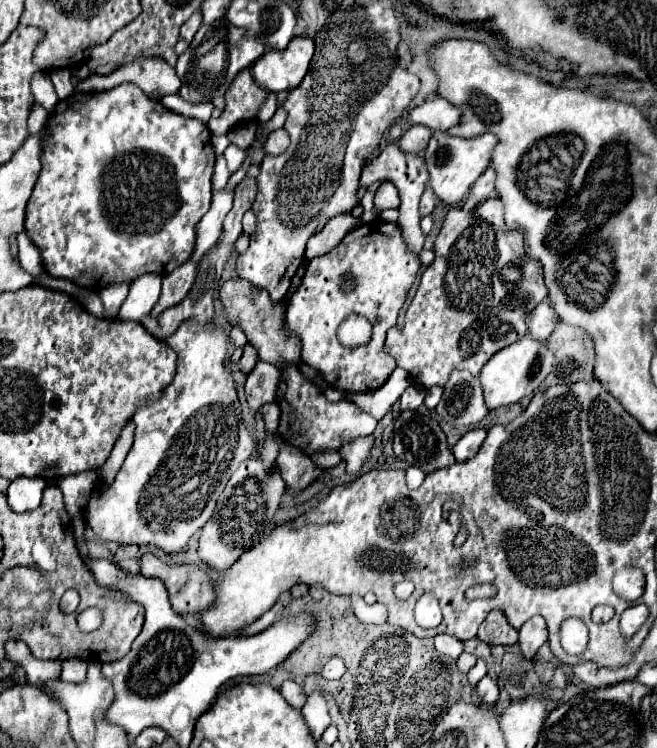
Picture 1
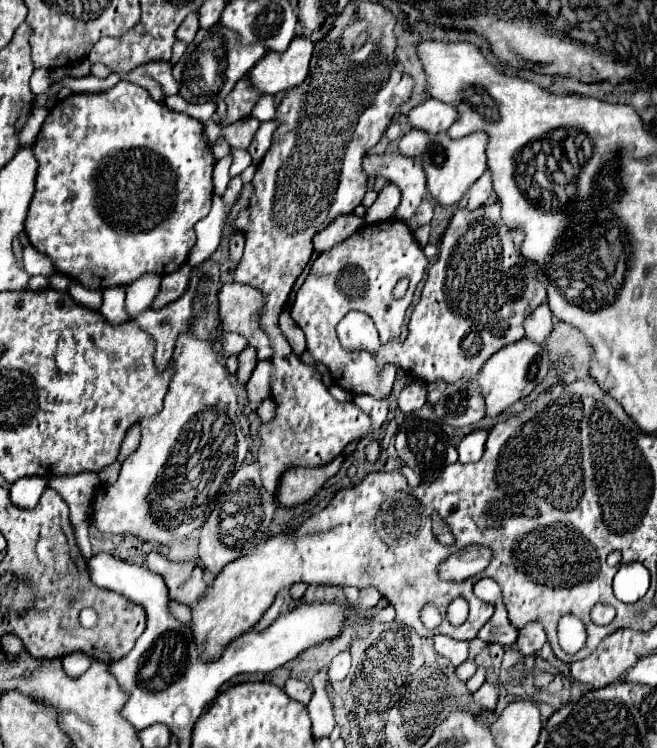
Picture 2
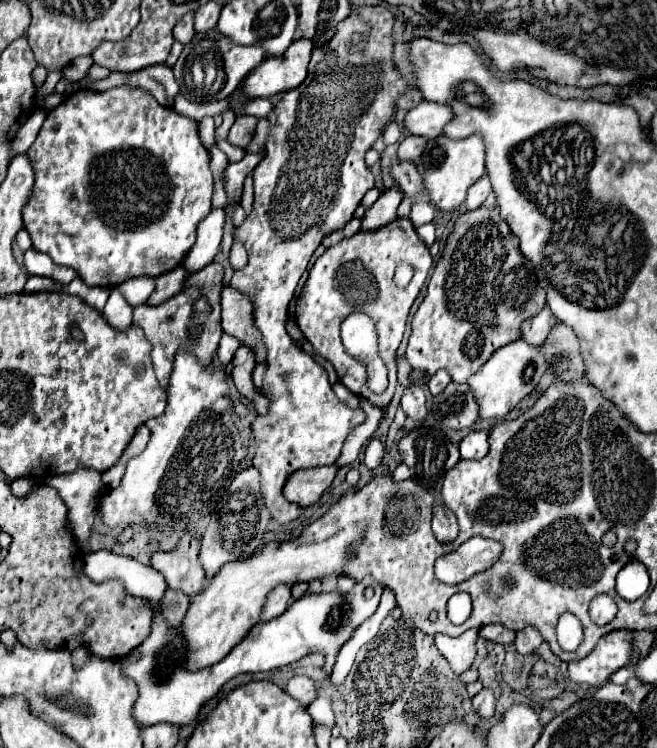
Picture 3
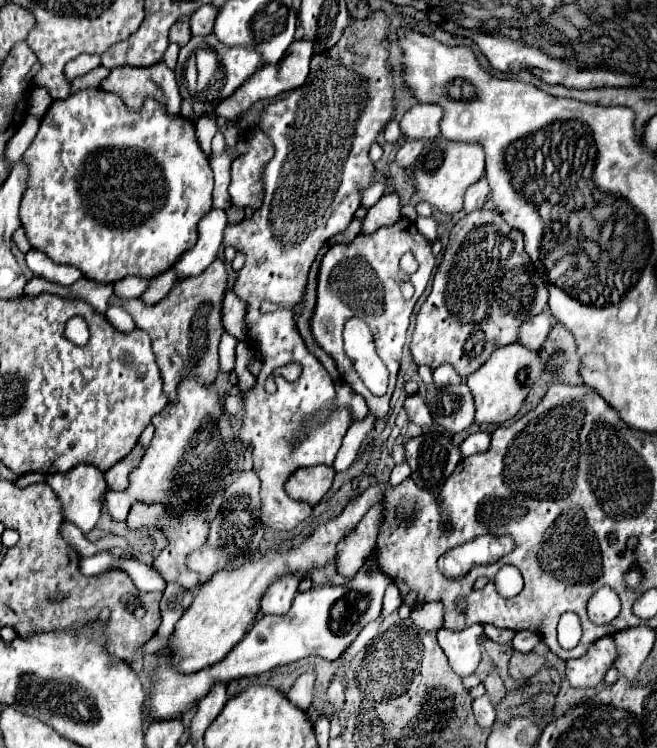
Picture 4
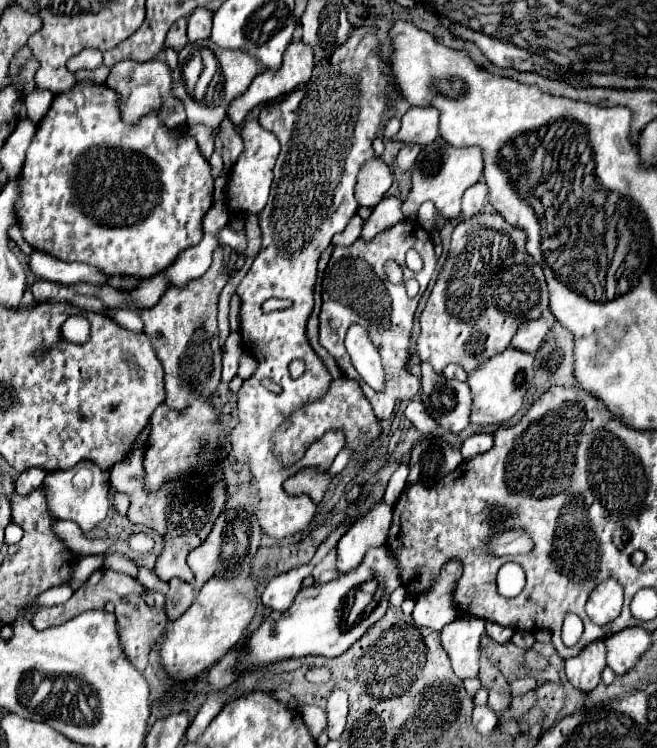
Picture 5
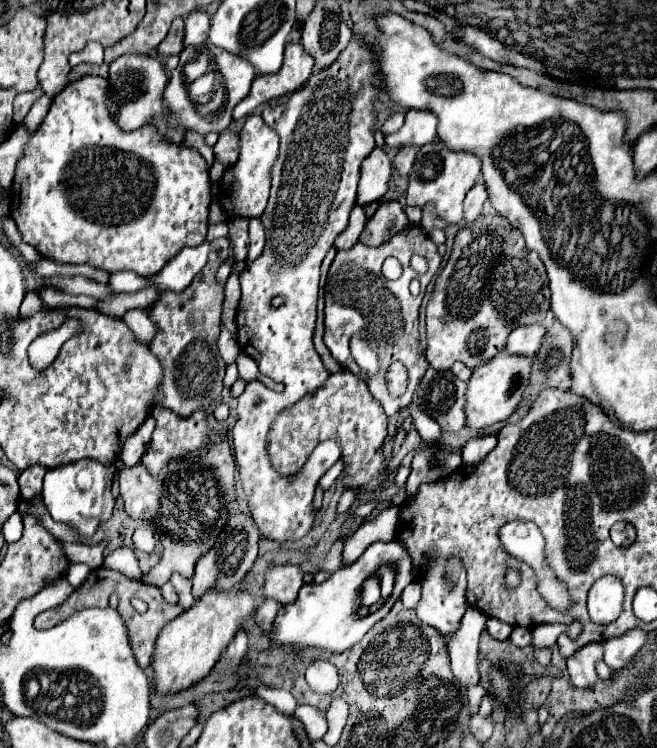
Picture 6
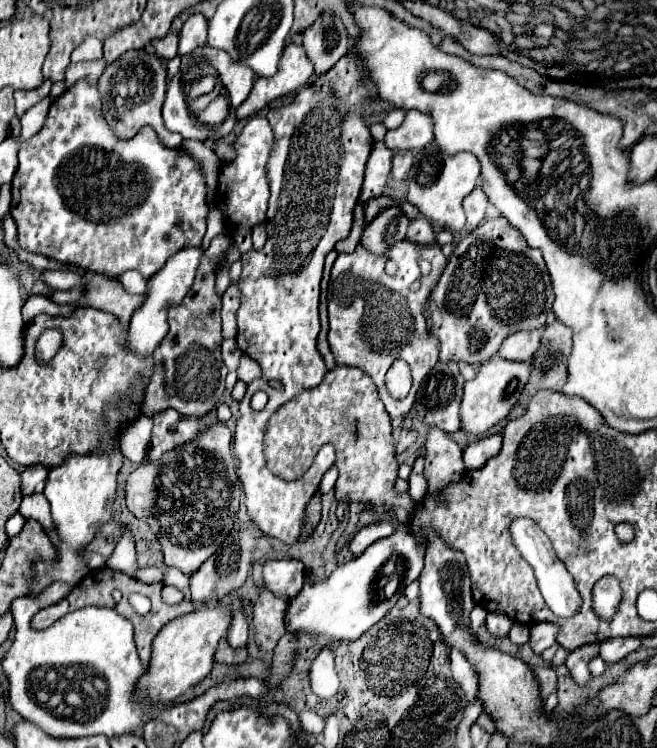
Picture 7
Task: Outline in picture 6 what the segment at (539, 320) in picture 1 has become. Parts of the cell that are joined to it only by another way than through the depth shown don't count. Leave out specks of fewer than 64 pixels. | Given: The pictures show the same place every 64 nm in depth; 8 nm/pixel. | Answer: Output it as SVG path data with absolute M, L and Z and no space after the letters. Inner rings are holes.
M530 324L530 326L516 328L512 336L508 336L506 352L520 354L520 356L534 356L540 348L540 340L544 332L546 332L544 324Z

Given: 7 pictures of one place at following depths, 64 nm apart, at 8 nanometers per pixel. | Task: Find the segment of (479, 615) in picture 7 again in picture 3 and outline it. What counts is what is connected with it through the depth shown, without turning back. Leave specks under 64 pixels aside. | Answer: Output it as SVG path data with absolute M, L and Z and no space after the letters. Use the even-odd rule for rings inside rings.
M474 628L472 632L464 632L458 638L452 638L446 634L436 634L434 642L436 642L436 648L440 650L440 654L450 662L452 670L456 674L462 674L474 662L476 638L478 638L478 630Z

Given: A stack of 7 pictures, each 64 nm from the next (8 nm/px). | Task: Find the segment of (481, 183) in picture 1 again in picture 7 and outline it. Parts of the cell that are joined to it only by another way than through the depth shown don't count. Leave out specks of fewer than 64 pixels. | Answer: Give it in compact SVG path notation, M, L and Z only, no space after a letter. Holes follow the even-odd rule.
M476 186L466 198L464 198L464 212L466 212L466 230L470 232L472 228L476 228L476 224L480 224L480 220L486 216L486 206L488 206L488 198L482 190L482 186Z

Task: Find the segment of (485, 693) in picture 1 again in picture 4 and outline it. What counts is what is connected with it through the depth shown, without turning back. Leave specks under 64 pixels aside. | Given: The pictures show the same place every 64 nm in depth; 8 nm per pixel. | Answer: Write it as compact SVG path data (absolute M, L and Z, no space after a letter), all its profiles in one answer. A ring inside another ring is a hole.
M484 694L484 696L476 698L476 700L472 702L472 710L474 710L476 722L478 722L480 726L490 728L490 726L494 724L494 720L496 720L496 718L494 718L494 706L492 706L492 702L490 702L488 694Z

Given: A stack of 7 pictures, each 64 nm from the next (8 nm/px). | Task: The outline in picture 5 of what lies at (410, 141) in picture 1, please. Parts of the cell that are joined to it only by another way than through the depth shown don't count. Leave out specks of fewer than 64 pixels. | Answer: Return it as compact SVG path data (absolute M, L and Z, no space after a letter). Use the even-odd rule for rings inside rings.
M404 144L396 156L396 166L400 170L410 170L410 166L414 164L420 150L422 150L422 146L418 146L418 144Z

